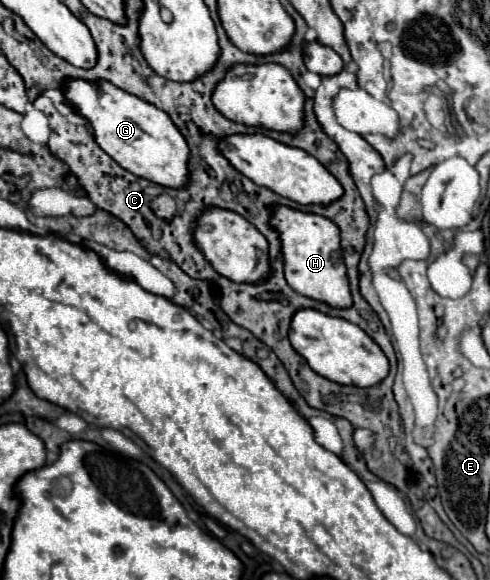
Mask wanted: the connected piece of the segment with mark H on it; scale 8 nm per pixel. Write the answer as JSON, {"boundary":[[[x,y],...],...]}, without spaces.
{"boundary":[[[275,207],[271,223],[281,235],[287,283],[297,293],[309,299],[323,301],[337,309],[351,307],[353,299],[351,299],[351,289],[347,279],[347,267],[343,263],[343,253],[341,253],[339,227],[321,215],[301,213],[289,207]]]}

